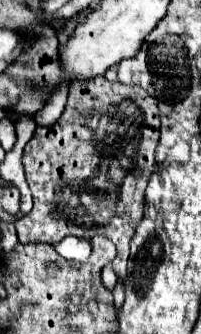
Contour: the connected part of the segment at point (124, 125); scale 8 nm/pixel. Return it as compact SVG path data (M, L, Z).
M105 77L91 79L89 83L75 81L69 89L69 99L63 115L49 127L37 127L31 141L23 151L25 177L33 195L33 209L29 215L17 219L19 243L57 243L69 235L67 213L95 213L89 223L73 223L73 235L103 235L117 247L113 267L119 279L127 275L129 241L137 223L143 219L145 187L155 167L155 147L159 141L159 109L157 101L141 87L111 83Z

